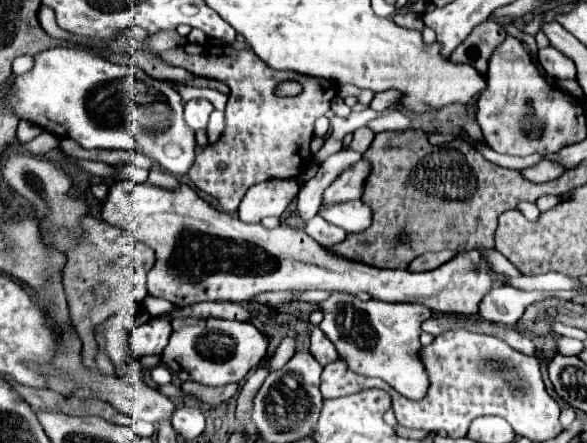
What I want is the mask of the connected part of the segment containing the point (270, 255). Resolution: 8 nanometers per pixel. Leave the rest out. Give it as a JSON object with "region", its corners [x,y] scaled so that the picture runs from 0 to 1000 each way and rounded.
{"region":[[[196,411],[175,465],[175,497],[220,519],[223,533],[264,564],[264,596],[250,614],[254,668],[281,673],[305,695],[349,677],[421,682],[462,655],[574,655],[591,664],[625,659],[656,682],[710,682],[751,709],[806,713],[843,632],[843,614],[819,564],[785,569],[761,596],[717,619],[646,609],[578,582],[530,542],[520,519],[499,519],[486,506],[458,519],[366,474],[315,411],[305,411],[305,424],[295,429],[257,411]]]}

